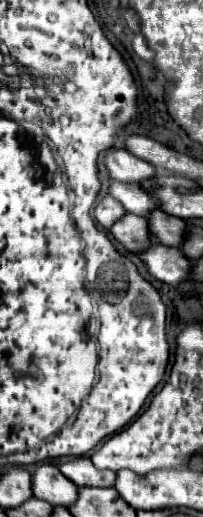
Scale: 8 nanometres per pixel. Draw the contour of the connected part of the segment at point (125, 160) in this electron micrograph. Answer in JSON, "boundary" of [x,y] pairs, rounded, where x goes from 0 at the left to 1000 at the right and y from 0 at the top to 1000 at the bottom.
{"boundary":[[[542,290],[512,306],[542,344],[591,352],[690,352],[759,340],[759,321],[700,306],[660,306],[631,290]]]}

